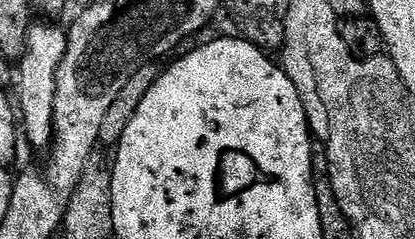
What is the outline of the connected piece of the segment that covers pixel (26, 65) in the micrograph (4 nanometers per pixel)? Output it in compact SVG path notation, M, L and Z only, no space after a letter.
M42 22L46 24L35 23L28 34L28 46L26 53L22 55L18 72L18 100L16 96L16 108L20 113L20 128L24 133L24 140L34 148L49 149L53 145L56 137L54 134L54 111L56 110L56 74L60 62L64 58L66 49L66 32L63 29L53 28L53 23Z

